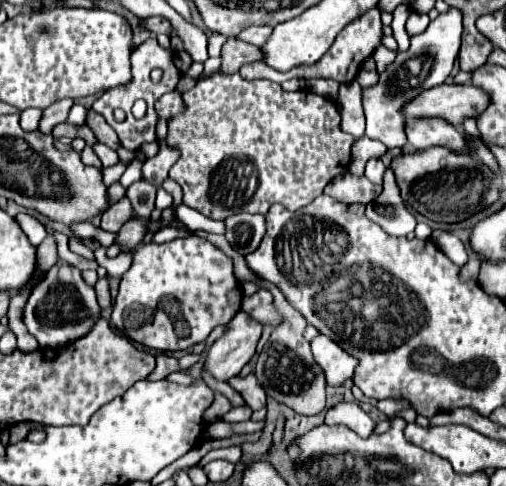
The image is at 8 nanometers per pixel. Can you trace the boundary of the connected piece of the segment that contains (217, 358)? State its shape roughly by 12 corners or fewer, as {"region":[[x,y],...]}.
{"region":[[243,310],[205,368],[229,380],[253,358],[263,324]]}

